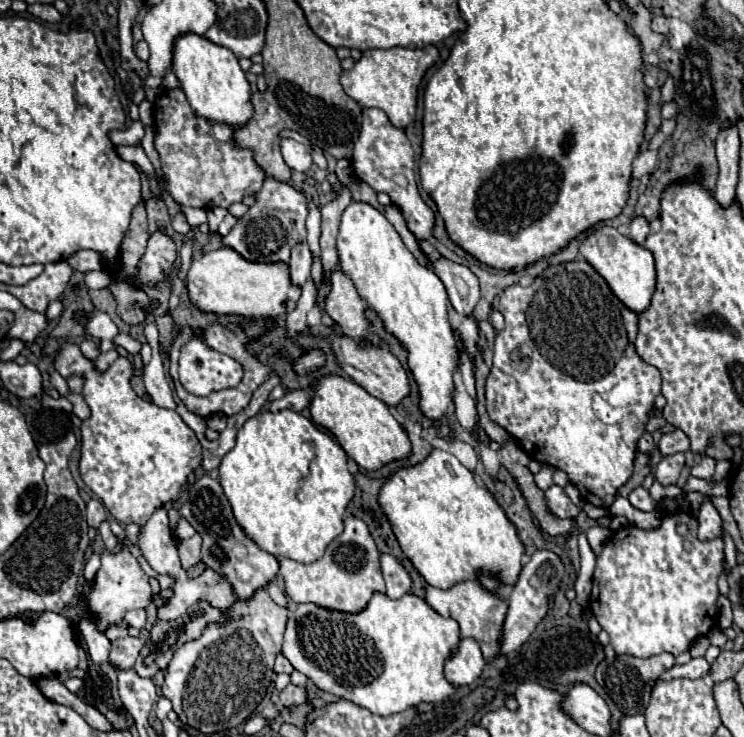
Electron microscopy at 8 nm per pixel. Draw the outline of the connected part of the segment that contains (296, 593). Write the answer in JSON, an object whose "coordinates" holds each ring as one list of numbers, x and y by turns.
{"coordinates":[[354,515,344,517,344,533,338,535,326,549,324,557,304,565,292,559,280,559,280,575,286,593,294,603,314,603,330,611,360,613,374,593,384,593,384,577,380,571,378,547,362,519]]}

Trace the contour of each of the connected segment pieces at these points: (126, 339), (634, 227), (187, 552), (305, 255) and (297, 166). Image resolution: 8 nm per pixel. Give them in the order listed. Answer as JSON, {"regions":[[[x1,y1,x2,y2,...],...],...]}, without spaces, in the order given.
{"regions":[[[118,335,118,337,114,339,114,343,116,343,116,345,124,345,126,353,130,353,130,355,138,355,140,349,142,349,142,343,136,341,136,339,130,337,130,335]],[[634,217,630,223,630,239,642,245,648,233,650,233,650,223,644,217]],[[198,533,190,539,180,541,178,553,180,553,180,561,182,561,184,569,190,569,190,567,200,563,200,547,202,547,202,539,200,539]],[[298,243,292,247,292,259,290,259,290,277,294,285,304,285,310,277,312,267,312,253,308,249,308,243]],[[282,139,280,147,282,147,284,161,288,163,290,169,306,173,312,167,312,153,310,153,310,149,306,145,302,145,302,143,294,141,294,139]]]}

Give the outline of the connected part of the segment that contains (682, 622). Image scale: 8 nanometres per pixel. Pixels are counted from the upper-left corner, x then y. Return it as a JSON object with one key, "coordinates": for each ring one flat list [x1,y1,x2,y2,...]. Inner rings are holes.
{"coordinates":[[672,513,662,517,656,529,638,529,626,525,618,529,604,551,596,559,594,587,590,597,590,609,604,631,610,633,610,645,618,655,652,657,660,653,672,653,678,657,688,651,692,643,704,637,712,627,718,625,718,577,724,563,724,539,714,537,710,541,698,541,698,519,690,513],[686,523,690,533,686,537,676,533,676,525]]}

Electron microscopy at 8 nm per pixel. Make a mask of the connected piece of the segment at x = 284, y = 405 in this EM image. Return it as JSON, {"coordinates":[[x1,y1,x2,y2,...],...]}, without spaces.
{"coordinates":[[296,389,296,391,290,391,286,393,282,399,278,401,272,401,270,403,270,411,280,411,280,409,290,409,290,411,304,411,310,407,310,401,312,401,312,391,310,389]]}

